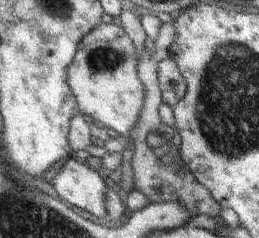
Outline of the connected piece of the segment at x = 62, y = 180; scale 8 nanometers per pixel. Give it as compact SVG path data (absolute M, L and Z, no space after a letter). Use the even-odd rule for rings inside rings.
M71 157L53 177L53 187L64 204L69 203L95 217L103 218L107 215L105 195L109 181L110 178L102 171Z

